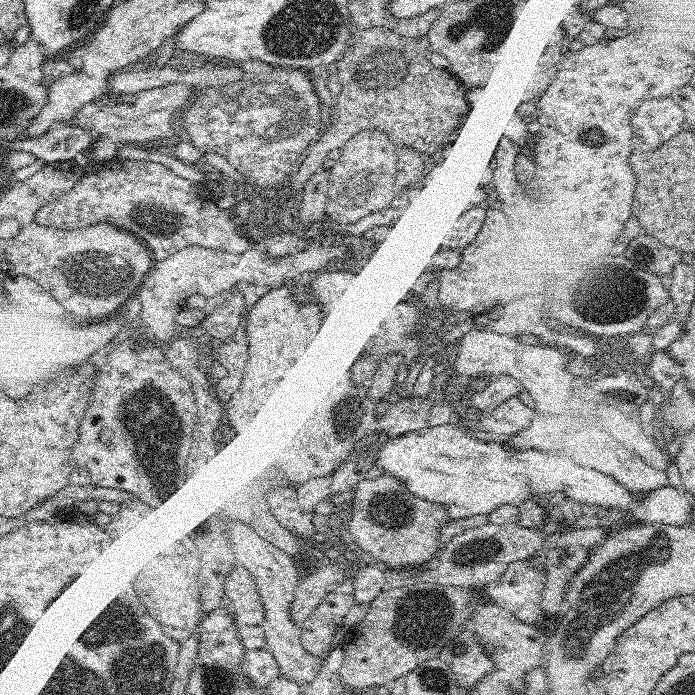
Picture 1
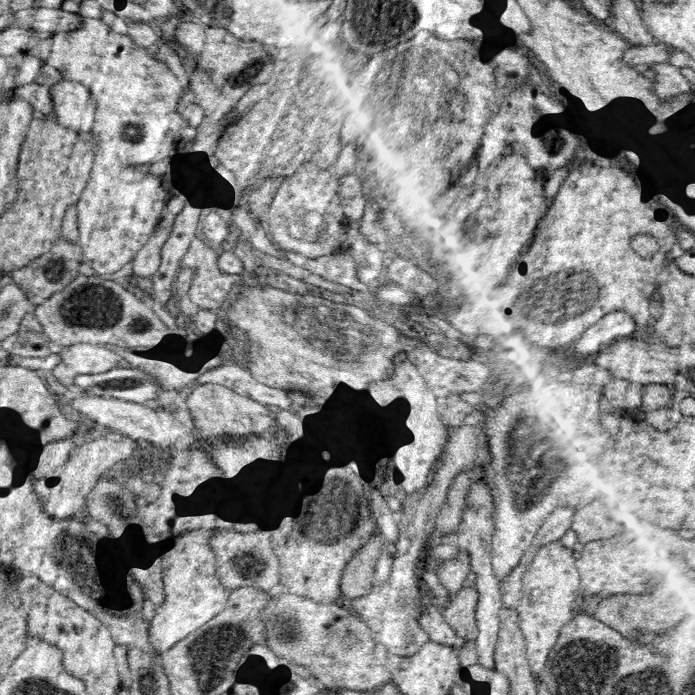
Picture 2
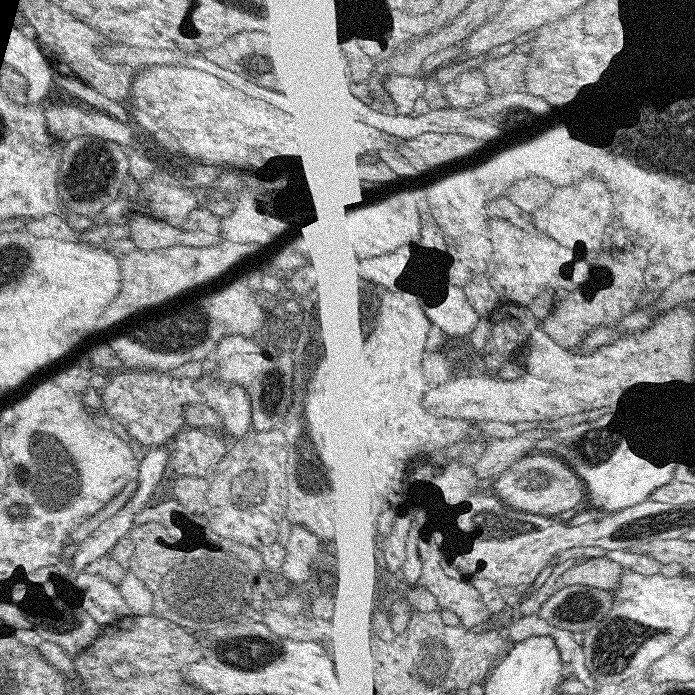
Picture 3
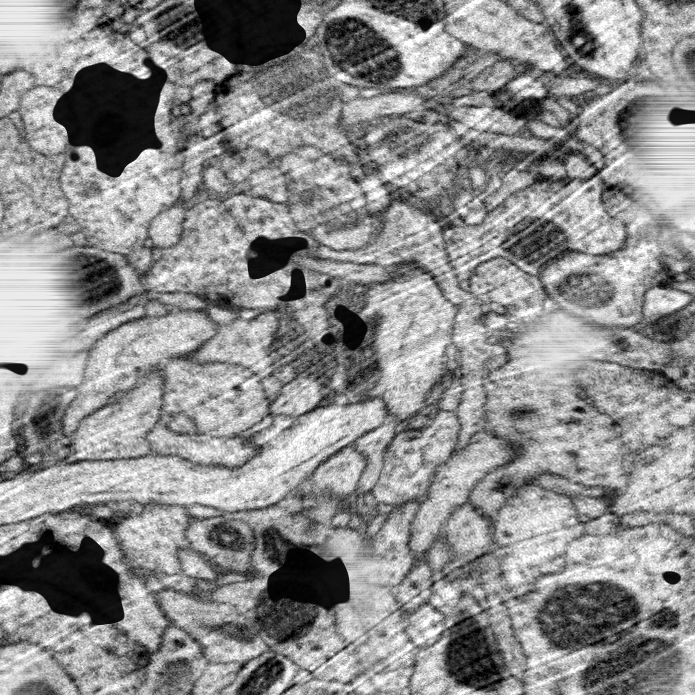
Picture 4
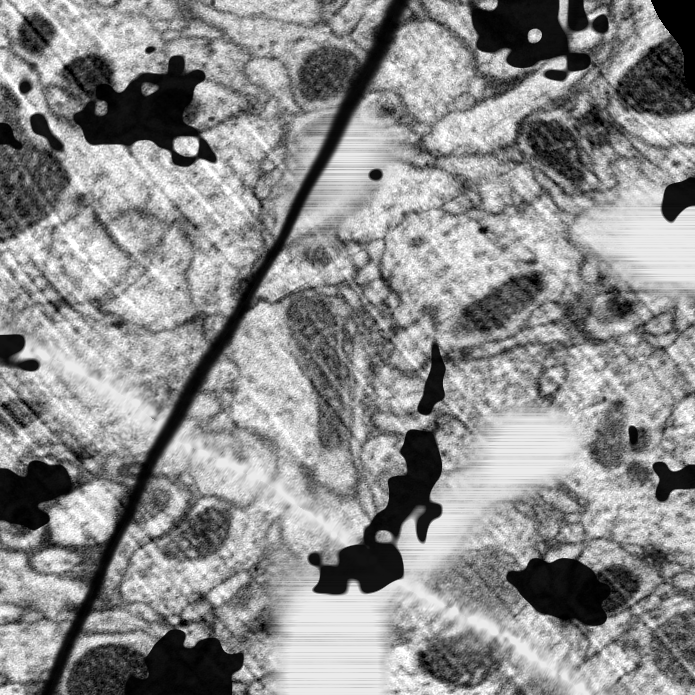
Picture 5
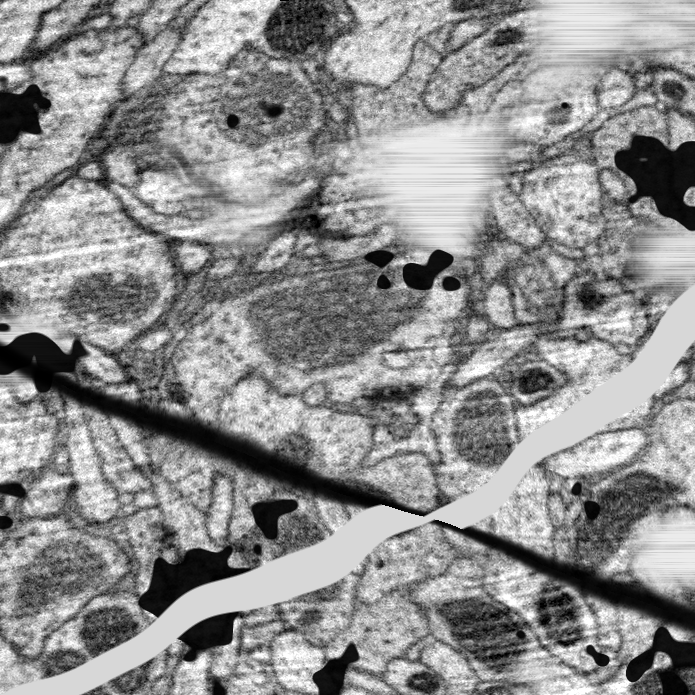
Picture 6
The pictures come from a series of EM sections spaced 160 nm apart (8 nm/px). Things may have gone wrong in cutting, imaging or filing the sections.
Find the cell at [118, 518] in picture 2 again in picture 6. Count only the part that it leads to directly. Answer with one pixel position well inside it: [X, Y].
[691, 451]

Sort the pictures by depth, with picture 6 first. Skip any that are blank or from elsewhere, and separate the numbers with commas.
6, 2, 1, 4, 5, 3

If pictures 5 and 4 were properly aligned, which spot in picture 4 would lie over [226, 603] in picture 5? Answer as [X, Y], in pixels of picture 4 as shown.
[532, 162]

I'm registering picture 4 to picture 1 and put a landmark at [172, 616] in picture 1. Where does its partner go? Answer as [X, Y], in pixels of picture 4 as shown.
[524, 597]

